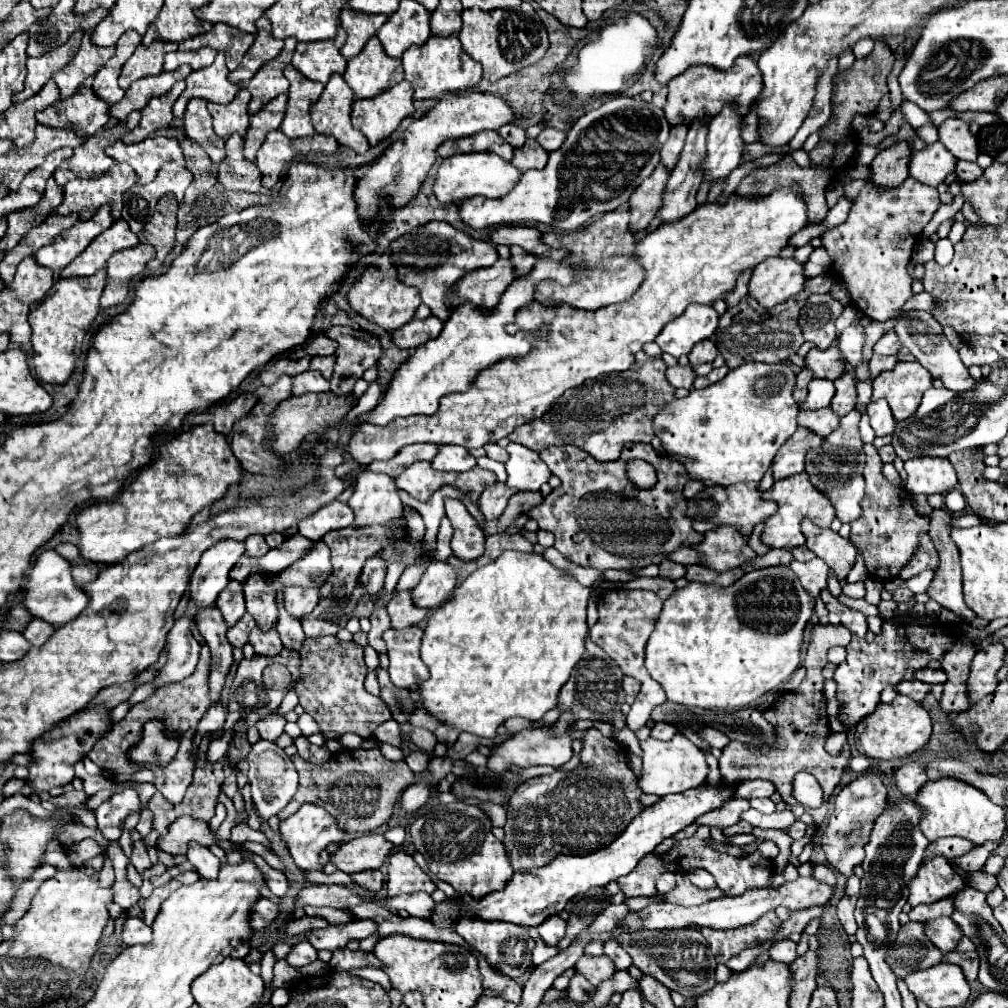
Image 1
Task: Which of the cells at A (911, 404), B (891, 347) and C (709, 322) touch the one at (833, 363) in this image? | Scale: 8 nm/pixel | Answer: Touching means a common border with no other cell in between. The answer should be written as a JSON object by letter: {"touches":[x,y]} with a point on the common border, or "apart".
{"A":"apart","B":"apart","C":"apart"}

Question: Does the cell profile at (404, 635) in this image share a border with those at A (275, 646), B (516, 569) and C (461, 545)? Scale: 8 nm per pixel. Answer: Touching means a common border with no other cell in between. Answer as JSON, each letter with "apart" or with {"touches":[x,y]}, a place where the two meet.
{"A":"apart","B":{"touches":[421,659]},"C":"apart"}

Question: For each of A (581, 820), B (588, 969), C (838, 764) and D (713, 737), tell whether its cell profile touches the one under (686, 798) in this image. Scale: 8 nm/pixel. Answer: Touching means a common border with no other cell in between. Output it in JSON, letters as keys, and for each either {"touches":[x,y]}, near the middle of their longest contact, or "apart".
{"A":{"touches":[581,854]},"B":"apart","C":{"touches":[727,785]},"D":"apart"}

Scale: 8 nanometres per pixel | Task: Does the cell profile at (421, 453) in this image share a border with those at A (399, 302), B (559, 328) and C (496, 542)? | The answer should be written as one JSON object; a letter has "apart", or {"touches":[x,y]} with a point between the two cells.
{"A":"apart","B":{"touches":[403,447]},"C":"apart"}

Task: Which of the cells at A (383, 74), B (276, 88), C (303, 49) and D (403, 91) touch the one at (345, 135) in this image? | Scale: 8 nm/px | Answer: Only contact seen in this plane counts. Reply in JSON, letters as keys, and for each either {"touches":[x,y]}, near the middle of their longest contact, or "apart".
{"A":{"touches":[349,86]},"B":"apart","C":{"touches":[332,74]},"D":{"touches":[350,114]}}

